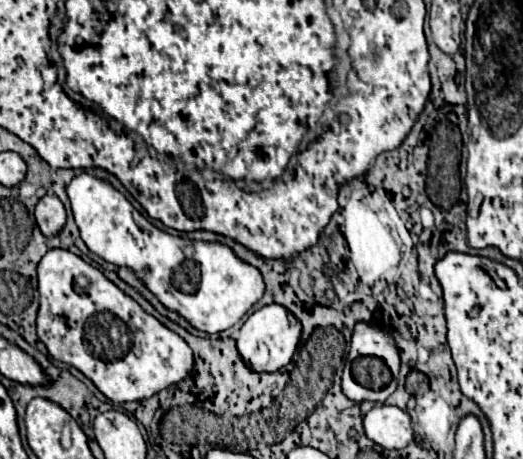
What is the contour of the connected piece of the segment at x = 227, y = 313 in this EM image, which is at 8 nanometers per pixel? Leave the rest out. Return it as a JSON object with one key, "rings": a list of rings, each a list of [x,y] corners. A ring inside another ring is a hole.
{"rings":[[[87,172],[71,180],[67,194],[87,248],[115,266],[131,268],[167,310],[183,316],[193,328],[207,334],[223,332],[235,326],[261,300],[265,290],[261,272],[241,262],[231,248],[189,242],[155,228],[119,190]]]}

